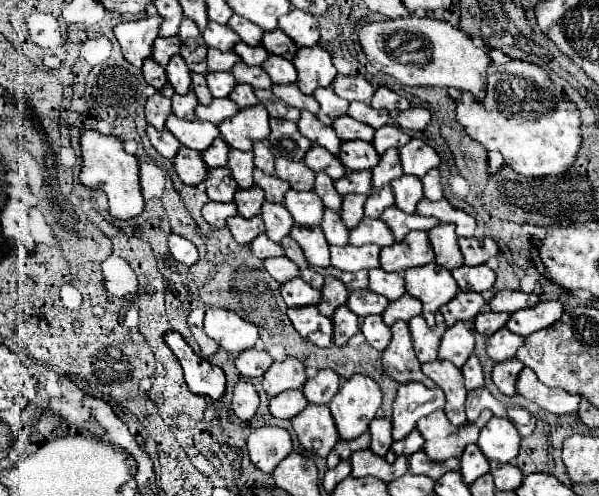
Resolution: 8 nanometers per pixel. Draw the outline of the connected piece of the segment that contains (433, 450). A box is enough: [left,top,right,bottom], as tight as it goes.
[416,411,492,461]

